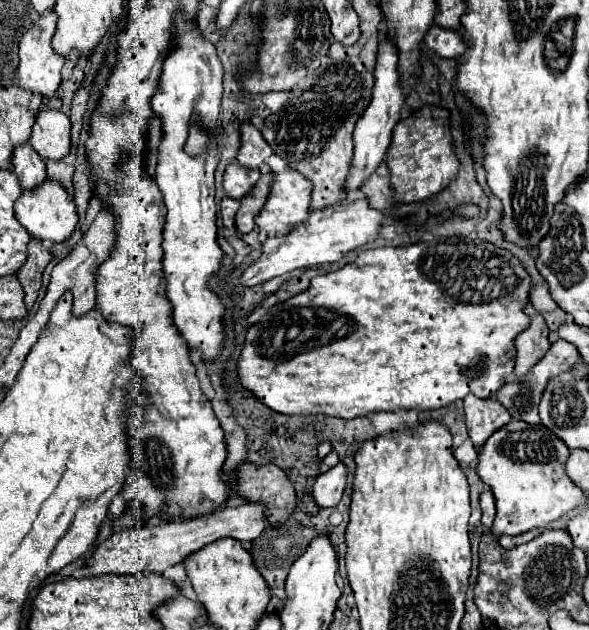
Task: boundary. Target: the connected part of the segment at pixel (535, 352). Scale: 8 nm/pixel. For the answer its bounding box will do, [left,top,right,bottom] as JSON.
[516,303,550,379]

